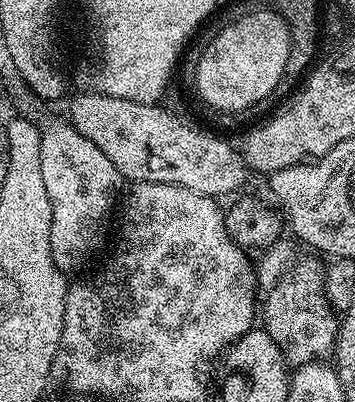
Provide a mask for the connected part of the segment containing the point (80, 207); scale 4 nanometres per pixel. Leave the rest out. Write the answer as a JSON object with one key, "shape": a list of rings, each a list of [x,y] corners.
{"shape":[[[64,120],[43,127],[39,168],[51,204],[51,256],[56,266],[68,274],[101,246],[105,219],[115,209],[113,201],[122,179],[106,154]]]}

